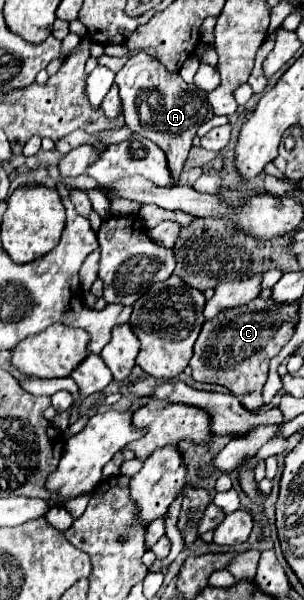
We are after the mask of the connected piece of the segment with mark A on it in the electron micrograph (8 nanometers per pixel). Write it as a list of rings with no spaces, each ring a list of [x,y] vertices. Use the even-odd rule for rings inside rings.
[[[146,52],[130,56],[126,66],[116,74],[116,84],[120,86],[126,126],[132,132],[156,142],[166,152],[172,176],[178,178],[200,124],[214,118],[212,106],[208,104],[208,94],[194,84],[182,82],[178,74],[150,74],[150,56]]]

